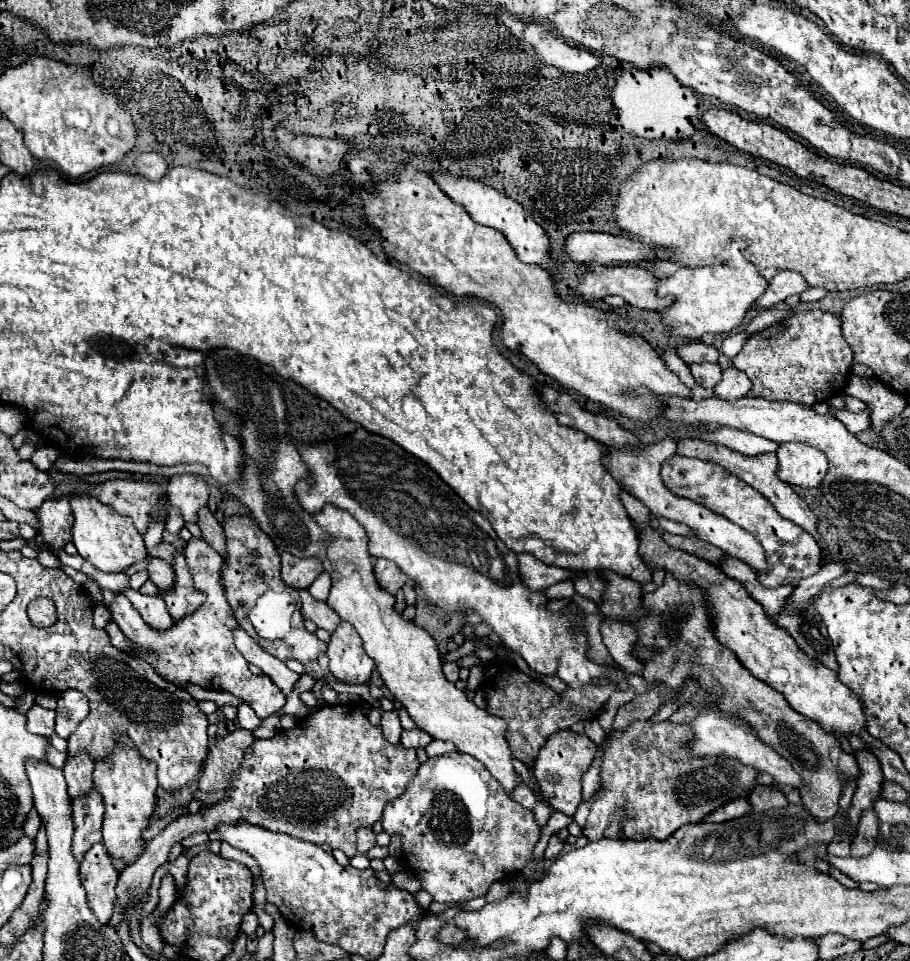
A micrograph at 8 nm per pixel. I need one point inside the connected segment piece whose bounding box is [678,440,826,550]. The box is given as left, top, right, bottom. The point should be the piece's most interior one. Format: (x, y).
(759, 471)

